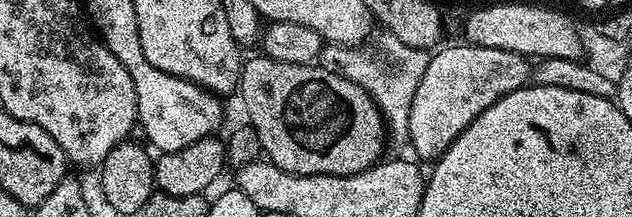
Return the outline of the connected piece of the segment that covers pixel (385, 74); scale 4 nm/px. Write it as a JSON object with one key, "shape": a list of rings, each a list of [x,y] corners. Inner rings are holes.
{"shape":[[[383,31],[355,46],[328,42],[322,46],[317,63],[321,69],[343,75],[363,87],[376,102],[390,138],[403,143],[408,140],[412,100],[423,72],[427,69],[429,58],[430,54],[426,50],[408,47],[395,36]]]}

